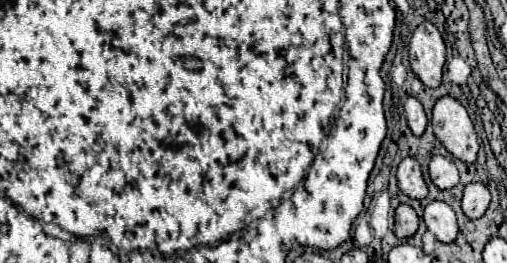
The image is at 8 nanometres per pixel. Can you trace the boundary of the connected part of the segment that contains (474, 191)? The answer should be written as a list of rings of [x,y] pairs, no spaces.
[[[466,184],[462,198],[462,212],[468,218],[480,218],[490,204],[490,192],[484,184]]]

